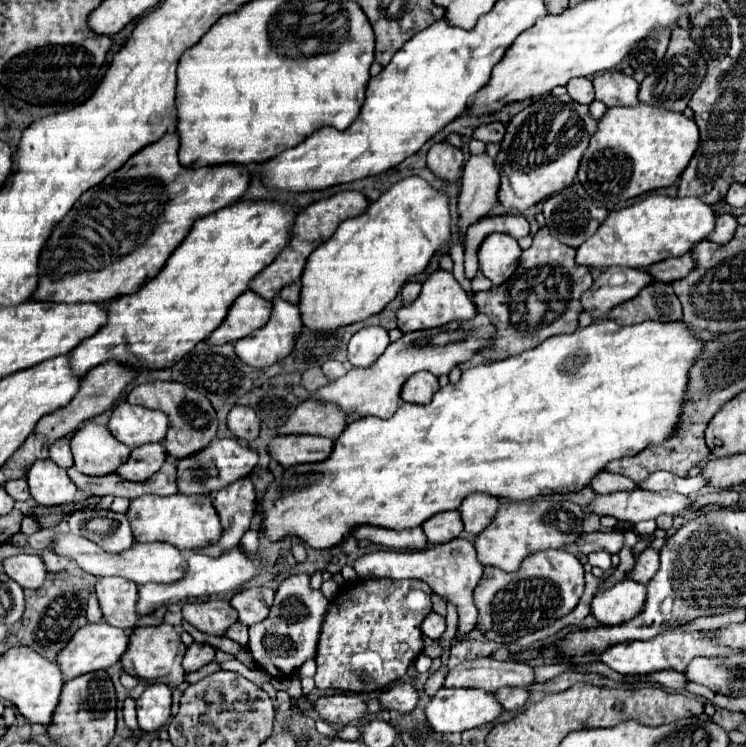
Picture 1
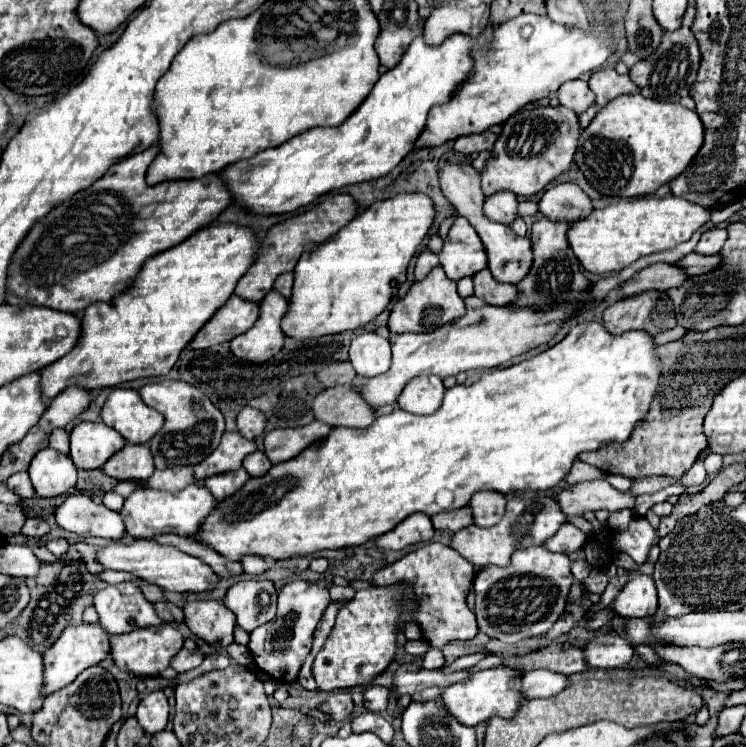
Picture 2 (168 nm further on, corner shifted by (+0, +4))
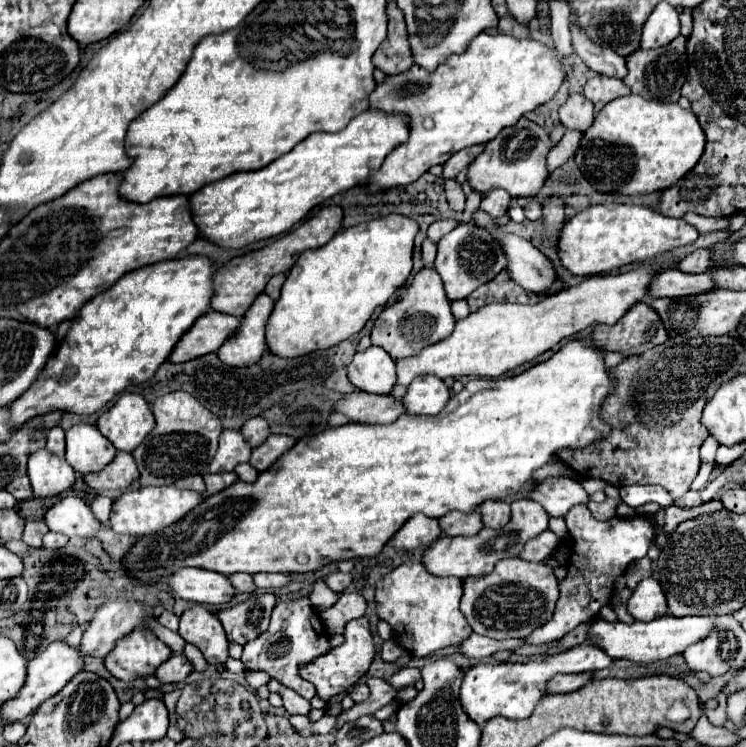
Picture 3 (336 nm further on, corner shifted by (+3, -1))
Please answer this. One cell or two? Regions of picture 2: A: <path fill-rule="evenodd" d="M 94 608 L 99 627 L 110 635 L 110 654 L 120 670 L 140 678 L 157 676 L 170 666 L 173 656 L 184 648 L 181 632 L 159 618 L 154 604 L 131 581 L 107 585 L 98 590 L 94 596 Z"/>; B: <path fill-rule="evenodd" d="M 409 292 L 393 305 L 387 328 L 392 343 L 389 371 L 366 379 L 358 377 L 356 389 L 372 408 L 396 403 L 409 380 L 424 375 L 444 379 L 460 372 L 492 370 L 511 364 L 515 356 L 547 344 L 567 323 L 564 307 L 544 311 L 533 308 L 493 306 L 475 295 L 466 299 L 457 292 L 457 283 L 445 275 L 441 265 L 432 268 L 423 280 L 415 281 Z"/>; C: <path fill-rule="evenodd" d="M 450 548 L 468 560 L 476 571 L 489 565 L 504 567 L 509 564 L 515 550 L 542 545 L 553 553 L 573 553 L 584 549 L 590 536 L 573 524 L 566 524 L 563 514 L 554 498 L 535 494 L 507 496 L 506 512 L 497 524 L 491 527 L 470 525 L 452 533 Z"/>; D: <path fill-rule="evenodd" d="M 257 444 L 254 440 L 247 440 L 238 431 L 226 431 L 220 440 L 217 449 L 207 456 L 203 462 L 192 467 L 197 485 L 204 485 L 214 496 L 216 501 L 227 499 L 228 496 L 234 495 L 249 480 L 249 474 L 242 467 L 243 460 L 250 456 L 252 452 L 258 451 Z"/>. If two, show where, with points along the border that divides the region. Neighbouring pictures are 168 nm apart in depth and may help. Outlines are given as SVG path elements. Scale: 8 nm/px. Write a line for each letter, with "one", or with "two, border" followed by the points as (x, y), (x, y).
A: two, border (163, 622), (158, 626), (136, 627), (126, 633), (110, 635)
B: two, border (464, 299), (465, 311), (454, 320), (430, 331), (400, 333), (391, 340)
C: two, border (565, 523), (553, 535), (541, 544)
D: two, border (241, 467), (211, 475), (204, 481), (204, 484)

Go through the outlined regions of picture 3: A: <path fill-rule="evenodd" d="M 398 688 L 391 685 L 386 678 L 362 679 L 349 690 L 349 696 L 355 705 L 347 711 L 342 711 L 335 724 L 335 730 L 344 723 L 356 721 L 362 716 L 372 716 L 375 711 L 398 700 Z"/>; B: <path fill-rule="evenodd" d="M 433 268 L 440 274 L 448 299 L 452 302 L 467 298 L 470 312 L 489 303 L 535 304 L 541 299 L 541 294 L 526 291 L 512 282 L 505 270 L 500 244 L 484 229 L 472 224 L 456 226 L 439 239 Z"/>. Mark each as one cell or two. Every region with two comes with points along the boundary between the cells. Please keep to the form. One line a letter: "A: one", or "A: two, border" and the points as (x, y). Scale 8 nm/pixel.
A: two, border (365, 679), (364, 682), (369, 689), (369, 696), (364, 701), (355, 704)
B: two, border (504, 270), (500, 270), (489, 280), (480, 284), (466, 297)

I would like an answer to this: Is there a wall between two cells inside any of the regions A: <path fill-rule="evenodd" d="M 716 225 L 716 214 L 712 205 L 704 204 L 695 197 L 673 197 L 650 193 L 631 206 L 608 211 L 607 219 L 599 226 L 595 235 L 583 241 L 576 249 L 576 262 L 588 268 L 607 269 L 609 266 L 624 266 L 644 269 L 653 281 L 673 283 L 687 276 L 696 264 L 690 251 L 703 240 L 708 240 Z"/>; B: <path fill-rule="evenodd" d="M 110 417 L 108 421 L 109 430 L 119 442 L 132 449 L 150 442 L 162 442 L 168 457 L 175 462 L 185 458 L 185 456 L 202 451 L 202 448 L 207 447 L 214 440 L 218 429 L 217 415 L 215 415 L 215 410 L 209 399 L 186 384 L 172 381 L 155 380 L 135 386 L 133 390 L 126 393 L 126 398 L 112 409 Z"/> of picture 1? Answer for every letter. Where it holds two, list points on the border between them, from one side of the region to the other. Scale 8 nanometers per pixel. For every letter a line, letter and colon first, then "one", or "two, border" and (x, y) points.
A: two, border (689, 252), (661, 259), (643, 268)
B: two, border (124, 400), (152, 409), (158, 409), (166, 415), (168, 427), (163, 441)

